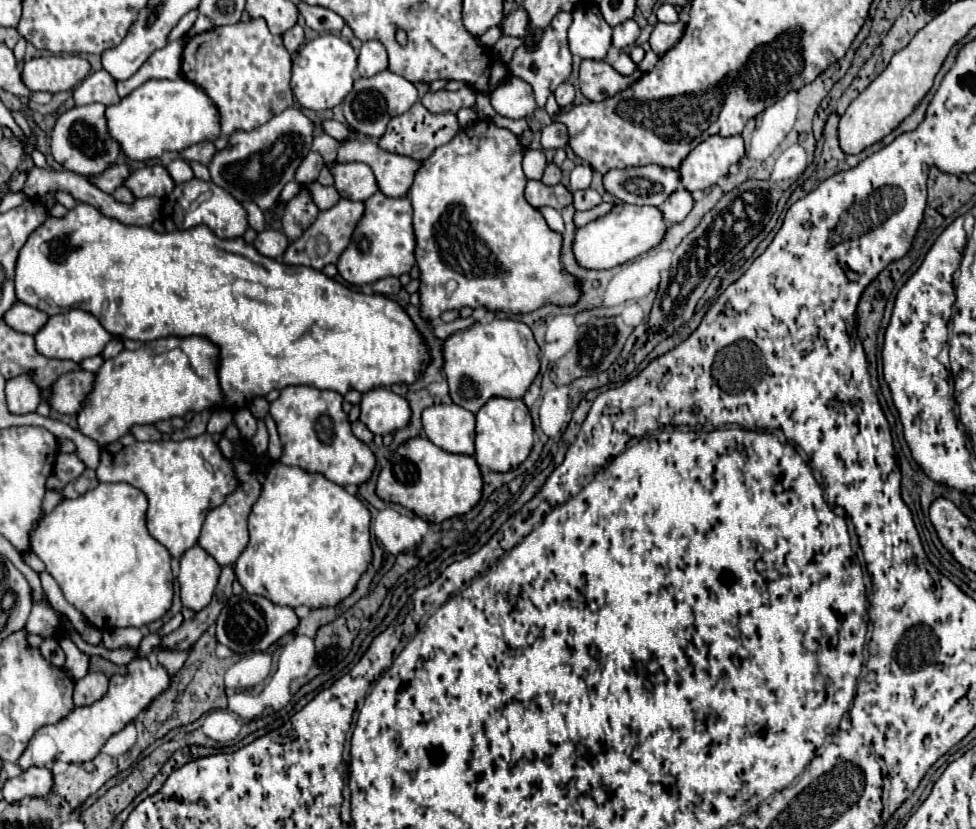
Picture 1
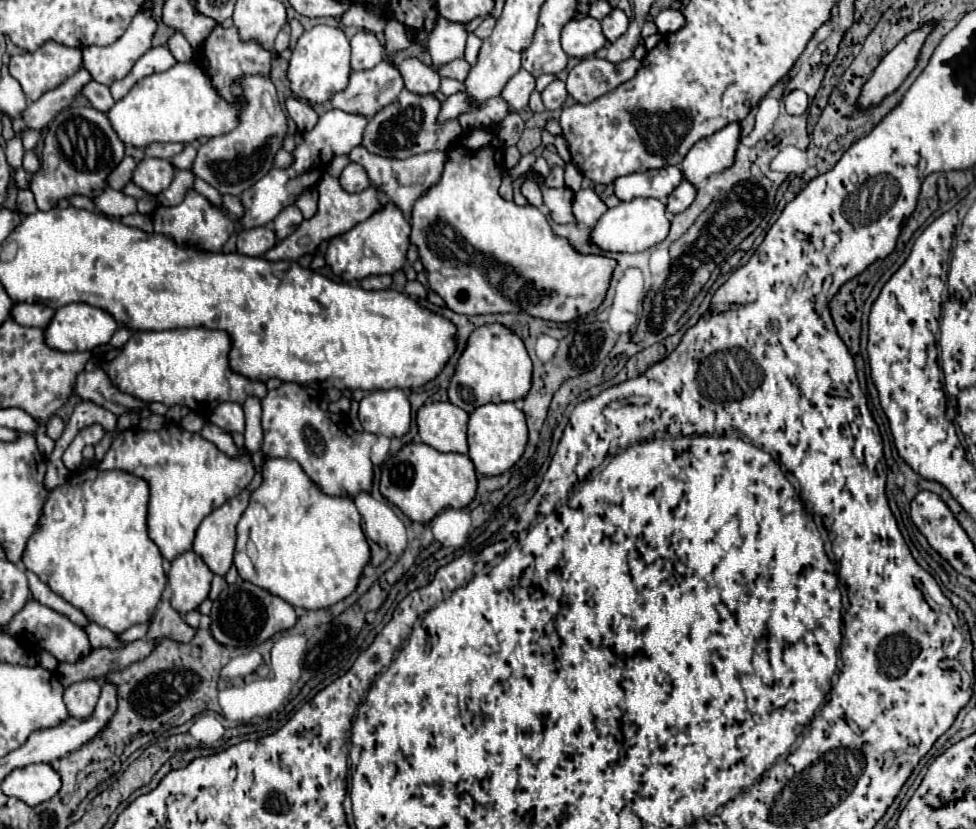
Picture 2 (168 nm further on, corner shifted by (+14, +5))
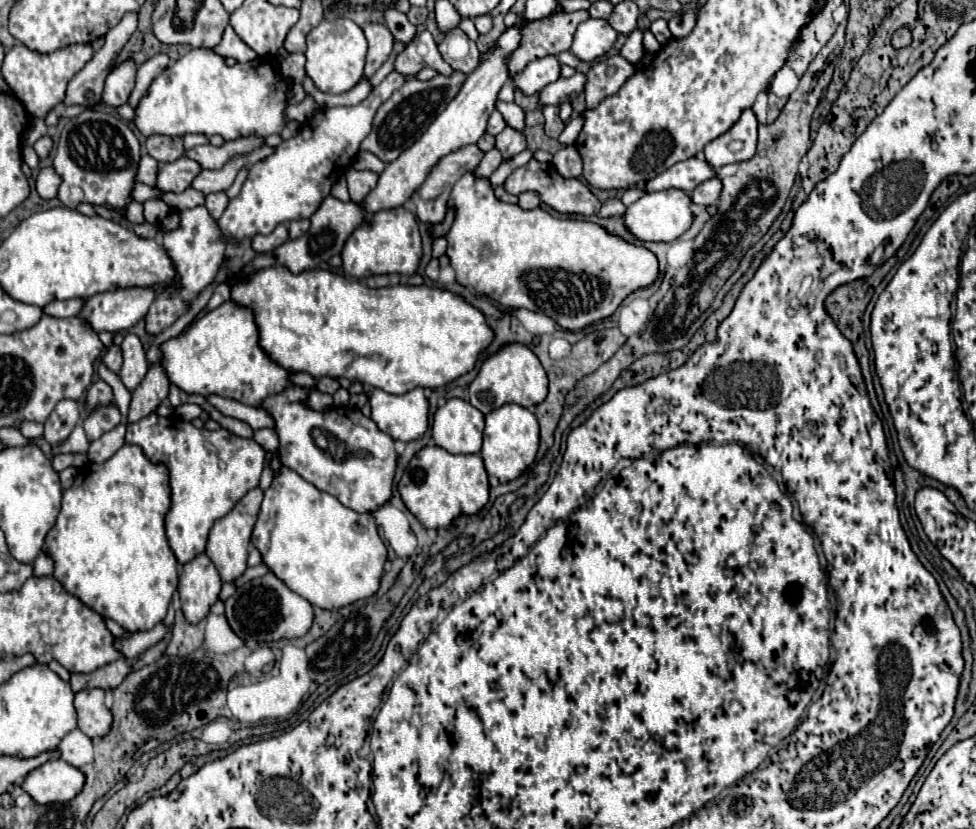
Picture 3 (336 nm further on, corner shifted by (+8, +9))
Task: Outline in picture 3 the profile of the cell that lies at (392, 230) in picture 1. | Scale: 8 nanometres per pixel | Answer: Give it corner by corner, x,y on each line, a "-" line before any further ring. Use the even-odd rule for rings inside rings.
404,207
378,211
368,219
364,219
362,225
358,225
352,231
340,255
342,255
342,267
346,275
354,279
366,279
370,275
384,275
384,273
412,275
418,269
418,263
422,257
418,221

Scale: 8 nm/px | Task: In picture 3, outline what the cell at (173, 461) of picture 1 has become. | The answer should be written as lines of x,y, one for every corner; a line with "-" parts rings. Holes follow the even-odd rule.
150,413
130,423
126,443
142,447
152,463
162,463
170,471
172,505
166,513
166,537
180,563
188,563
206,549
212,523
224,517
250,489
258,487
264,467
264,449
254,439
238,437
226,429
196,429
178,415
158,417

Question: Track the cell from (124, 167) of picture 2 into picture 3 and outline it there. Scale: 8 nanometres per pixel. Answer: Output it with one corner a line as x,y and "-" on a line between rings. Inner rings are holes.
144,153
140,157
140,165
138,165
138,171
136,171
136,181
146,183
146,185
156,185
156,171
158,171
158,161

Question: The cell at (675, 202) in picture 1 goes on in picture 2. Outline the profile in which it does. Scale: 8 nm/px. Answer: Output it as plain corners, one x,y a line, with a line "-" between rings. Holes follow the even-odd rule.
684,181
670,197
668,197
668,211
670,213
680,213
684,209
688,209
692,205
692,201
696,199
696,187
690,181

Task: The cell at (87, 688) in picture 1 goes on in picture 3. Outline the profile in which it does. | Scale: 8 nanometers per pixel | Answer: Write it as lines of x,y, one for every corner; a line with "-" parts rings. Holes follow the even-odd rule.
84,689
76,693
74,707
78,711
78,729
88,737
106,735
112,725
112,713
104,707
102,689

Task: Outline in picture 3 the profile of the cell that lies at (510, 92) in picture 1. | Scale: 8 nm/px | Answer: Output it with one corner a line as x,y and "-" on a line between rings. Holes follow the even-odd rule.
548,55
528,63
520,73
512,75
512,83
524,95
534,95
540,93
548,83
556,81
558,77
560,77
560,63
554,55

